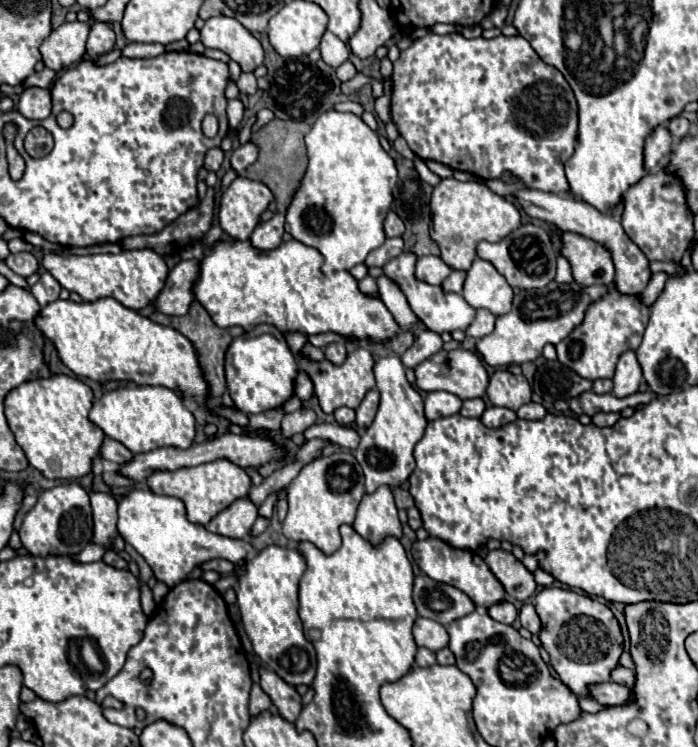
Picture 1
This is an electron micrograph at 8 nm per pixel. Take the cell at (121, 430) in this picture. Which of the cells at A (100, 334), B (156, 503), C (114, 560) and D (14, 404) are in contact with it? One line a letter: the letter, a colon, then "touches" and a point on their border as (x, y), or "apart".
A: touches (163, 387)
B: apart
C: apart
D: touches (93, 422)

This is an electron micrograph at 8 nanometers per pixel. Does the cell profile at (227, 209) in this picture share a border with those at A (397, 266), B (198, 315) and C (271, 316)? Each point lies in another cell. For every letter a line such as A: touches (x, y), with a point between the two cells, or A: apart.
A: apart
B: apart
C: touches (238, 239)

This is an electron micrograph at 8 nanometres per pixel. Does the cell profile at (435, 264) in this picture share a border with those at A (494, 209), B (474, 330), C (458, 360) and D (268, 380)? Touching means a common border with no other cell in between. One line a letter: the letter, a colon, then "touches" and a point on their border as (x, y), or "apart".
A: touches (445, 262)
B: apart
C: apart
D: apart

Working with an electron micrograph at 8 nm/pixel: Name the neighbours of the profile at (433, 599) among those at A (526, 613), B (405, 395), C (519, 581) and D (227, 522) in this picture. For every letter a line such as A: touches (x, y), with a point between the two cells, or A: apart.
A: apart
B: apart
C: apart
D: apart

